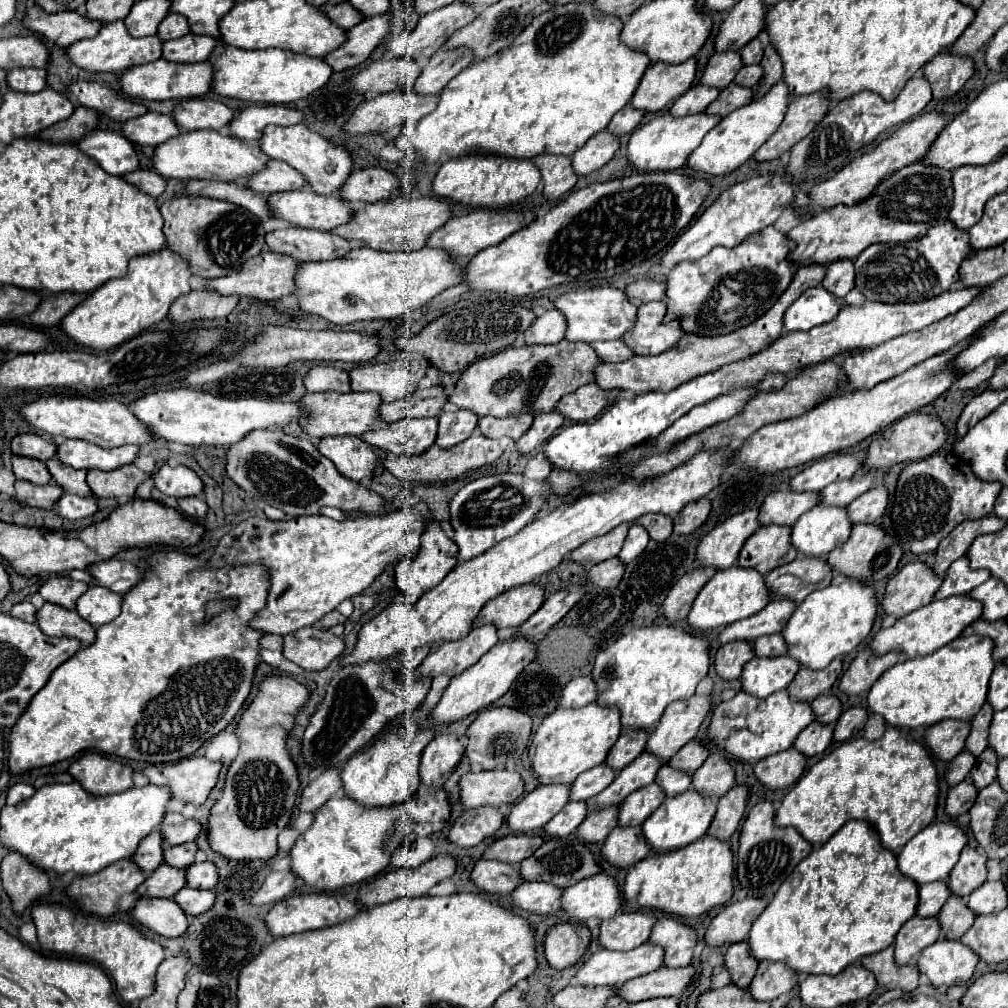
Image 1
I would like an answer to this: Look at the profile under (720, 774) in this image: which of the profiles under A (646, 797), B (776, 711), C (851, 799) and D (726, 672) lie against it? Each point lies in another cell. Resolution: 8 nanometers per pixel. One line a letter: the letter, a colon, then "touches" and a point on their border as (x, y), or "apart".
A: apart
B: touches (721, 752)
C: apart
D: apart

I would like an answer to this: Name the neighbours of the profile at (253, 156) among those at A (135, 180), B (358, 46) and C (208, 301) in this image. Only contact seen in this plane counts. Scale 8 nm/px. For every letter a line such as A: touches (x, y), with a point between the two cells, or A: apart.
A: touches (160, 175)
B: apart
C: apart

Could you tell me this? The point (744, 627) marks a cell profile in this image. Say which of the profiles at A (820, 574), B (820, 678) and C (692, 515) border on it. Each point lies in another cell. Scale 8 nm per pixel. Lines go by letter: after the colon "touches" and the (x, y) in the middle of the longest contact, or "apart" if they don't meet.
A: touches (785, 600)
B: apart
C: apart

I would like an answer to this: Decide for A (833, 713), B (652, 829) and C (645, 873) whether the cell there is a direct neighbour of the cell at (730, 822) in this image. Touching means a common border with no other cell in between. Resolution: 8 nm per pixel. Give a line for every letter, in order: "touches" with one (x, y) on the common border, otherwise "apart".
A: apart
B: touches (712, 818)
C: touches (716, 838)

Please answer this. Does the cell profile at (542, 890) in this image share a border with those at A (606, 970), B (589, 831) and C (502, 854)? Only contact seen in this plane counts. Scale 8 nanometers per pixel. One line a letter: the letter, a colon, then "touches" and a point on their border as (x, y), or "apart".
A: apart
B: apart
C: apart

